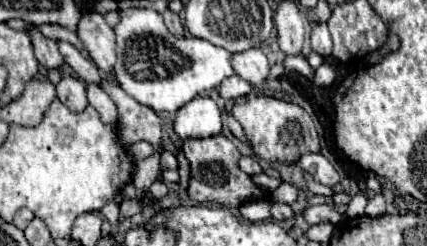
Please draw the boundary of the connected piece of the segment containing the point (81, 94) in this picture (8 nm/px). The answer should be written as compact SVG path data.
M63 77L57 85L57 99L71 111L81 113L87 107L87 91L85 83L75 77Z

